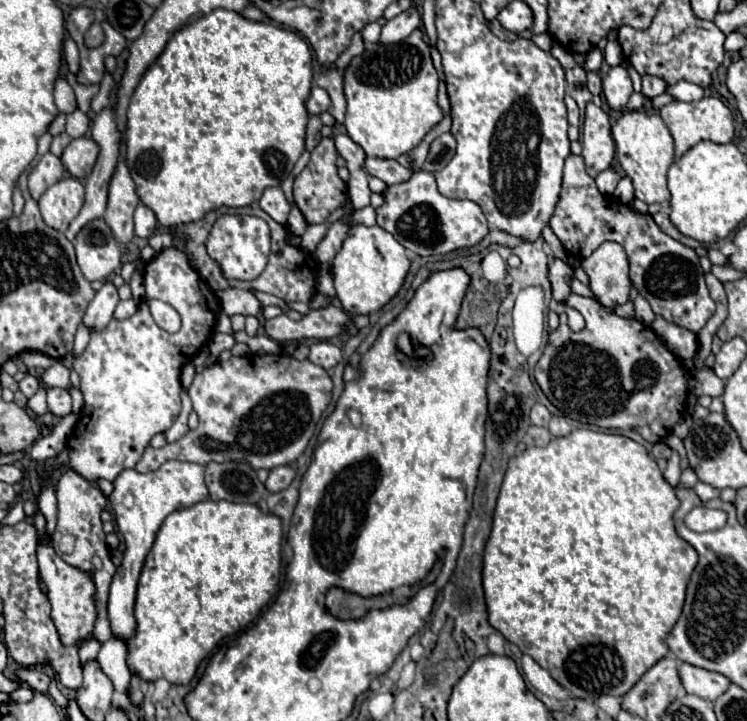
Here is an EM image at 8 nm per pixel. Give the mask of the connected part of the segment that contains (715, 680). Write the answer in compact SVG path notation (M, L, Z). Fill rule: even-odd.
M680 664L678 670L680 670L680 678L686 692L700 696L708 702L714 702L730 686L730 680L718 672L710 672L692 664Z

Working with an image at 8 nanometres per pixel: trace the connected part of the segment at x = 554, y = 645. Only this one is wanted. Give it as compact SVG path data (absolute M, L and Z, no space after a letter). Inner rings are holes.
M574 430L568 436L554 436L552 442L544 448L526 448L520 456L510 458L508 470L504 474L504 482L500 488L494 524L490 538L484 550L484 568L482 568L482 584L488 606L490 624L506 636L512 644L516 644L524 654L530 654L542 668L546 668L552 678L572 690L578 698L596 700L598 696L610 694L622 698L646 670L650 670L658 660L668 654L666 636L674 628L686 598L686 586L690 574L698 562L698 552L682 540L674 530L674 512L680 506L674 488L664 480L656 460L648 454L648 450L620 434L606 434L594 430Z

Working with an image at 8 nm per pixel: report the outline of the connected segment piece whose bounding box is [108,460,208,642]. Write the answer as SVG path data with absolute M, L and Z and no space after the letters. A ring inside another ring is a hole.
M168 460L158 470L146 474L132 468L122 470L112 484L114 490L108 496L108 502L112 506L116 528L124 536L126 552L122 564L118 566L112 578L110 596L108 596L108 620L110 620L112 636L128 642L136 634L134 602L136 602L136 586L138 586L140 570L144 566L144 558L148 550L154 544L156 532L160 530L168 514L176 510L184 510L196 502L208 500L208 488L204 484L204 466L194 462L180 462L180 460Z

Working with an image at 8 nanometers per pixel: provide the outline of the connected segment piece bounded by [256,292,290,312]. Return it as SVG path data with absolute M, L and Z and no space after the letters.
M256 292L256 296L260 298L260 302L262 302L262 306L278 306L278 308L282 308L284 312L290 312L290 306L282 300L282 298L276 298L276 296L272 296L272 294L264 294L264 292Z

